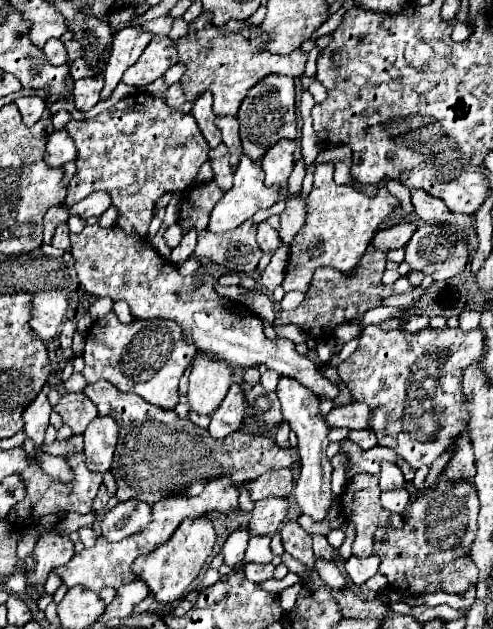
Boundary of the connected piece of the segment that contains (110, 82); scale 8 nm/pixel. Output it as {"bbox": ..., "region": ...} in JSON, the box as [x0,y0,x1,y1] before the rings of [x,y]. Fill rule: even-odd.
{"bbox":[100,28,152,101],"region":[[[122,28],[112,40],[112,54],[104,71],[104,87],[100,101],[108,98],[116,88],[124,70],[128,70],[144,52],[146,44],[152,40],[152,34],[138,32],[134,28]]]}

